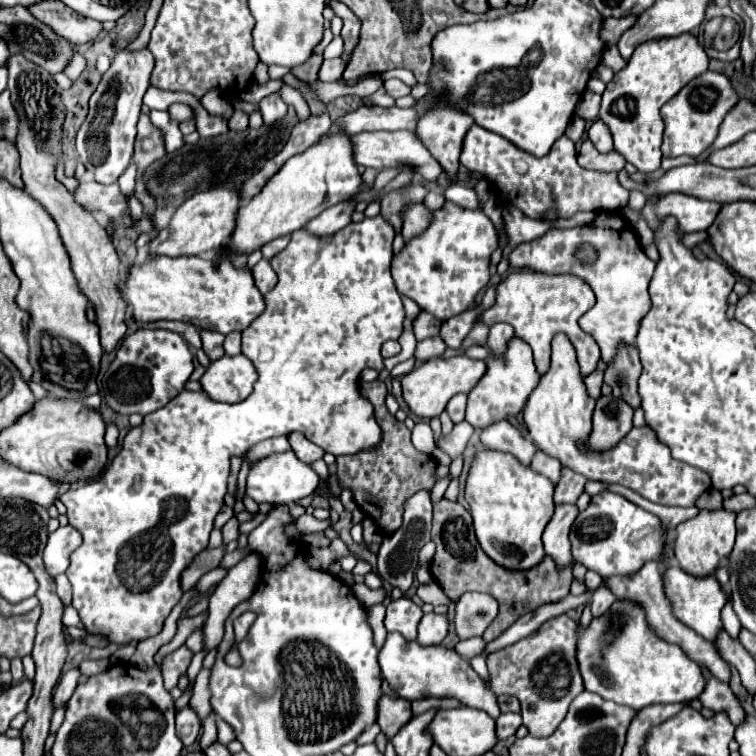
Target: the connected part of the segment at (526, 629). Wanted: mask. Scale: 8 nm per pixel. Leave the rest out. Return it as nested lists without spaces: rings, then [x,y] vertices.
[[[586,591],[586,593],[578,595],[578,597],[568,595],[568,597],[564,597],[564,599],[556,601],[556,603],[540,605],[538,609],[534,609],[534,611],[522,615],[522,617],[520,617],[504,635],[500,635],[496,641],[488,643],[488,647],[486,647],[488,653],[498,651],[498,649],[504,649],[506,645],[512,645],[512,643],[516,643],[516,641],[520,641],[520,639],[532,635],[544,621],[548,621],[548,619],[552,619],[552,617],[556,617],[556,615],[562,615],[562,613],[566,613],[566,611],[570,611],[570,609],[588,605],[590,599],[592,599],[592,593]]]

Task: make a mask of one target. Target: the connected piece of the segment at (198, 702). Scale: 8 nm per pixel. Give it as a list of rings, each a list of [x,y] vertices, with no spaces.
[[[202,669],[194,683],[194,695],[190,699],[190,705],[196,709],[200,719],[204,719],[210,713],[210,669]]]

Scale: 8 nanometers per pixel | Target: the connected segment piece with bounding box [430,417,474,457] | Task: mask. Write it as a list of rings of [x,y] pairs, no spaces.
[[[432,417],[430,419],[430,427],[434,429],[436,433],[436,447],[444,449],[446,453],[450,453],[452,457],[458,457],[466,445],[468,445],[468,439],[472,437],[474,433],[474,427],[468,423],[468,421],[460,421],[454,425],[454,429],[448,433],[448,437],[440,437],[440,419],[438,417]]]

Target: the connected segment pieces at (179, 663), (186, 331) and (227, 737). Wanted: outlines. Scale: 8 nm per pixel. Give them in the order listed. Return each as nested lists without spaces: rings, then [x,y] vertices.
[[[182,645],[174,653],[170,653],[164,663],[162,663],[162,675],[164,675],[164,689],[172,691],[178,685],[178,679],[186,673],[190,661],[192,661],[192,651]]]
[[[160,321],[160,323],[152,323],[152,325],[148,325],[148,327],[150,327],[150,329],[168,329],[168,331],[176,331],[176,333],[180,333],[194,349],[200,349],[200,347],[202,347],[200,331],[198,331],[194,325],[190,325],[190,323],[182,323],[182,321],[172,321],[172,323]]]
[[[221,718],[216,720],[217,726],[217,739],[220,743],[228,745],[231,741],[235,739],[235,733],[231,726],[226,723]]]

